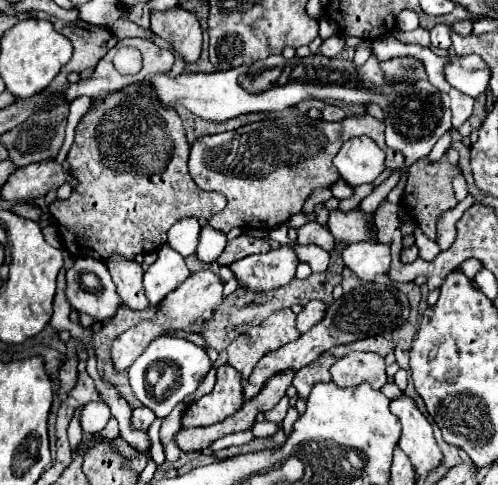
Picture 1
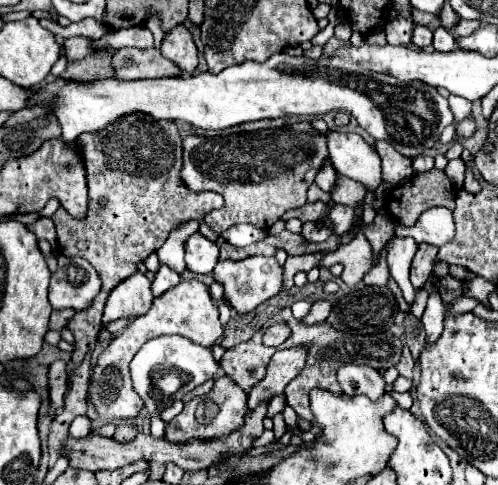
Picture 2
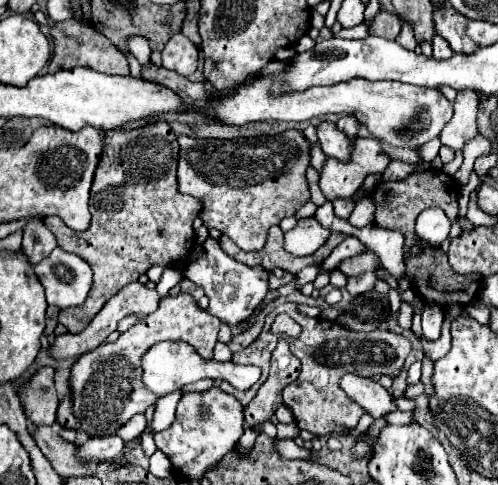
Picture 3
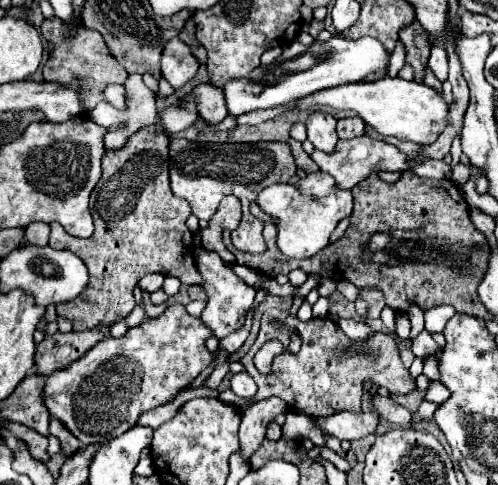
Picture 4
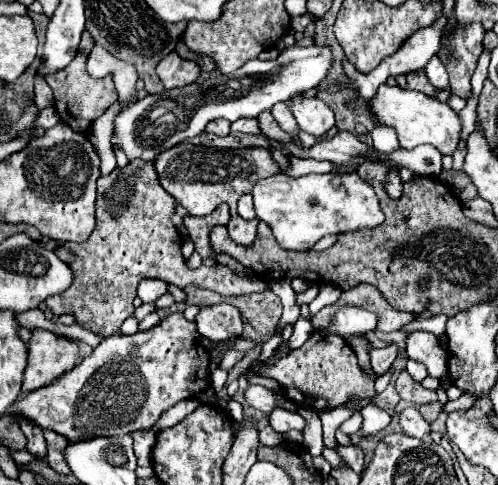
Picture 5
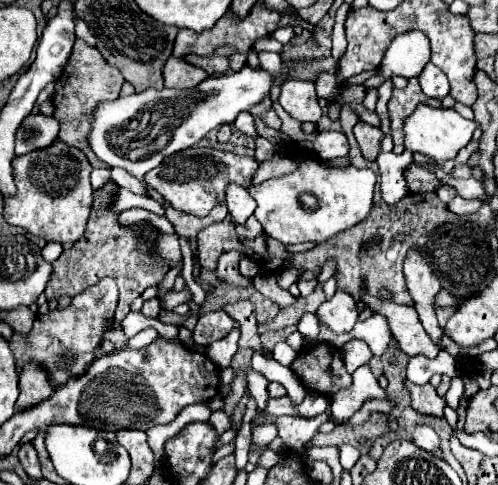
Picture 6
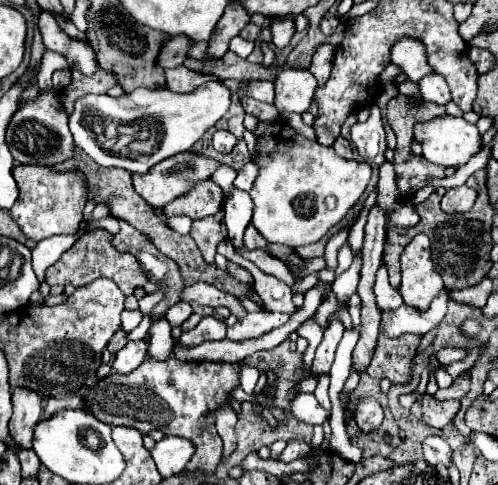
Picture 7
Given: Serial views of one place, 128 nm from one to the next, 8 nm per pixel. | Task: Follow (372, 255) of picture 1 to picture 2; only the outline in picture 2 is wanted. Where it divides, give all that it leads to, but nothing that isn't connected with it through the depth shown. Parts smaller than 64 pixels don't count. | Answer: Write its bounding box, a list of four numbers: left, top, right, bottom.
[318,232,372,286]

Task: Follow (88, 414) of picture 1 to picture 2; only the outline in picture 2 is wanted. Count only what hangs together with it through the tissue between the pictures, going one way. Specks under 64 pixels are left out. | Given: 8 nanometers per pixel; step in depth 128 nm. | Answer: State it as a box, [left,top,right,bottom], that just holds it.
[70,416,90,438]

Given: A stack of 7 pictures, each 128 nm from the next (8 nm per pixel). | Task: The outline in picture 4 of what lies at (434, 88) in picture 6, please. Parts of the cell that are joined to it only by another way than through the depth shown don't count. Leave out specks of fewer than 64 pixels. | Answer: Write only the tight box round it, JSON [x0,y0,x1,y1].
[428,46,448,82]

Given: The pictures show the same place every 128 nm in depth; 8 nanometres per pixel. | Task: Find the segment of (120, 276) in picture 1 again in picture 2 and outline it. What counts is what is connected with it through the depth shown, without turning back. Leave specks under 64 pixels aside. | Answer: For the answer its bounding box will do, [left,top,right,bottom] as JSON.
[102,272,154,328]

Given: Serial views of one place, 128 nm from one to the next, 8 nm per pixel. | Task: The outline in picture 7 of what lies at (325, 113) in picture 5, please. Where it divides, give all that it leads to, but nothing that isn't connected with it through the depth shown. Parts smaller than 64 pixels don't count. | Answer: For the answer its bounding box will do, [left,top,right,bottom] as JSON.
[274,70,318,112]

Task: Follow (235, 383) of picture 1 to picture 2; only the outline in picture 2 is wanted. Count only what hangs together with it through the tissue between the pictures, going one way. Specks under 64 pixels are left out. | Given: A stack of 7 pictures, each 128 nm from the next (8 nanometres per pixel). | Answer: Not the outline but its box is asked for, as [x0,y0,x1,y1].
[164,376,248,444]

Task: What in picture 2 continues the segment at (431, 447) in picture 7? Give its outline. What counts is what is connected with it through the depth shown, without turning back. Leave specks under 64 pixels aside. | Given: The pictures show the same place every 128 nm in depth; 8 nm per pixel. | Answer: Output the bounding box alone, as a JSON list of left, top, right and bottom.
[338,364,386,400]

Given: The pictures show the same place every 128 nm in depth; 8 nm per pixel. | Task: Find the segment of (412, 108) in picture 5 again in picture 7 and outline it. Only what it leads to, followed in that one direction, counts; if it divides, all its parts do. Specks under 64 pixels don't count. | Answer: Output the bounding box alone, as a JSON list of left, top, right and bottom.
[414,118,482,166]

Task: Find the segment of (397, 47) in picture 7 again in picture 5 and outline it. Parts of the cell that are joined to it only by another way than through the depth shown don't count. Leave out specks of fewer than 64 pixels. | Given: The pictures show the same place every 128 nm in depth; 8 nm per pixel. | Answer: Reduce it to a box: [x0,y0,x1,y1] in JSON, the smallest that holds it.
[342,15,448,100]

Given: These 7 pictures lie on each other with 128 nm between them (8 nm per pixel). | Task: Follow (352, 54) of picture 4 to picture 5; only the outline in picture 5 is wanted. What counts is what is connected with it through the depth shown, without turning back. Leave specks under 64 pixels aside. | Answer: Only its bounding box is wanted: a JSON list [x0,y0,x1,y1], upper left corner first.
[112,46,332,160]

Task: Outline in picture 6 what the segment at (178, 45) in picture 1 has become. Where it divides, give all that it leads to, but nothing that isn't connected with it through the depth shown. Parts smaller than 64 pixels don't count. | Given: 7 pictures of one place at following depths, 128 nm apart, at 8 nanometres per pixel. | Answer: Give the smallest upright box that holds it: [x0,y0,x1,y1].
[164,58,208,88]

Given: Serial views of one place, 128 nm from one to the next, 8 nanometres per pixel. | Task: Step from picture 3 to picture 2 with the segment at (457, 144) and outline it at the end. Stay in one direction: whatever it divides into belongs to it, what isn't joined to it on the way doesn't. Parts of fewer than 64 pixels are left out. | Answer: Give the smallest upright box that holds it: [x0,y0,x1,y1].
[445,114,476,189]

